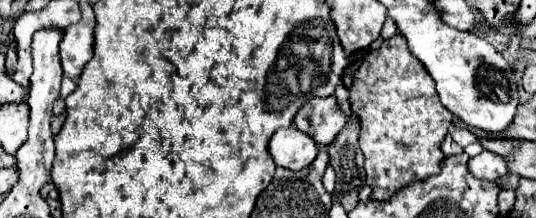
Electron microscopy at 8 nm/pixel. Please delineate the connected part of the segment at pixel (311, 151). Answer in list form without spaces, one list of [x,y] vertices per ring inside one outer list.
[[[295,126],[277,130],[269,144],[269,154],[273,156],[277,166],[289,168],[289,170],[301,170],[309,166],[317,156],[317,144],[311,136],[299,132]]]

